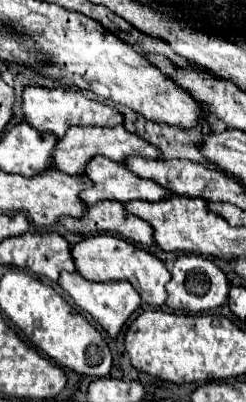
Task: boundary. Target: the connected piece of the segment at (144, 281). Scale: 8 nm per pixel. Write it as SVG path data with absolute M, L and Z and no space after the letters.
M92 235L88 239L82 239L80 243L72 245L72 257L76 261L78 273L88 281L114 281L114 279L126 279L132 283L132 287L138 291L142 301L162 307L166 303L166 289L164 285L170 281L170 273L164 267L164 263L144 251L138 245L132 245L128 241L122 241L114 235Z

